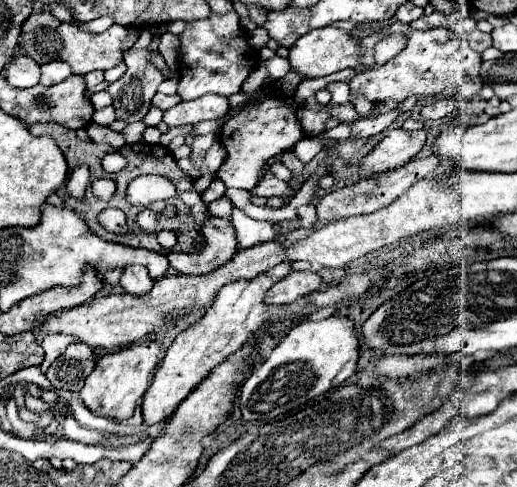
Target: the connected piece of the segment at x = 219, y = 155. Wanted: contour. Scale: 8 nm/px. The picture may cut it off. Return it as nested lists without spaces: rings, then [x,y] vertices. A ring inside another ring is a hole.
[[[216,141],[204,155],[204,163],[212,173],[218,171],[218,167],[224,163],[224,159],[226,159],[226,147],[220,141]]]

